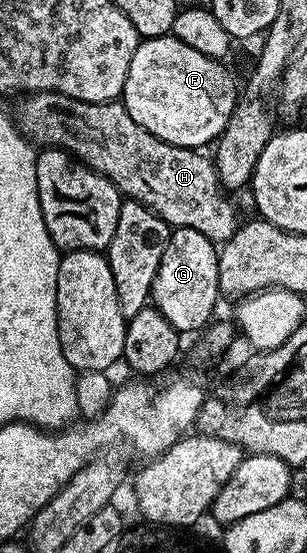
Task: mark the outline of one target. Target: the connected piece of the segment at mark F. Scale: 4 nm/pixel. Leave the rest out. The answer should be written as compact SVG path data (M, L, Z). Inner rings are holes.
M173 35L152 36L140 42L133 54L133 62L129 62L129 74L125 78L121 102L129 110L133 122L137 122L137 126L145 126L149 134L173 146L206 149L207 143L210 145L218 141L235 109L237 88L235 92L235 80L225 65L193 50L193 46L185 46L185 42Z

